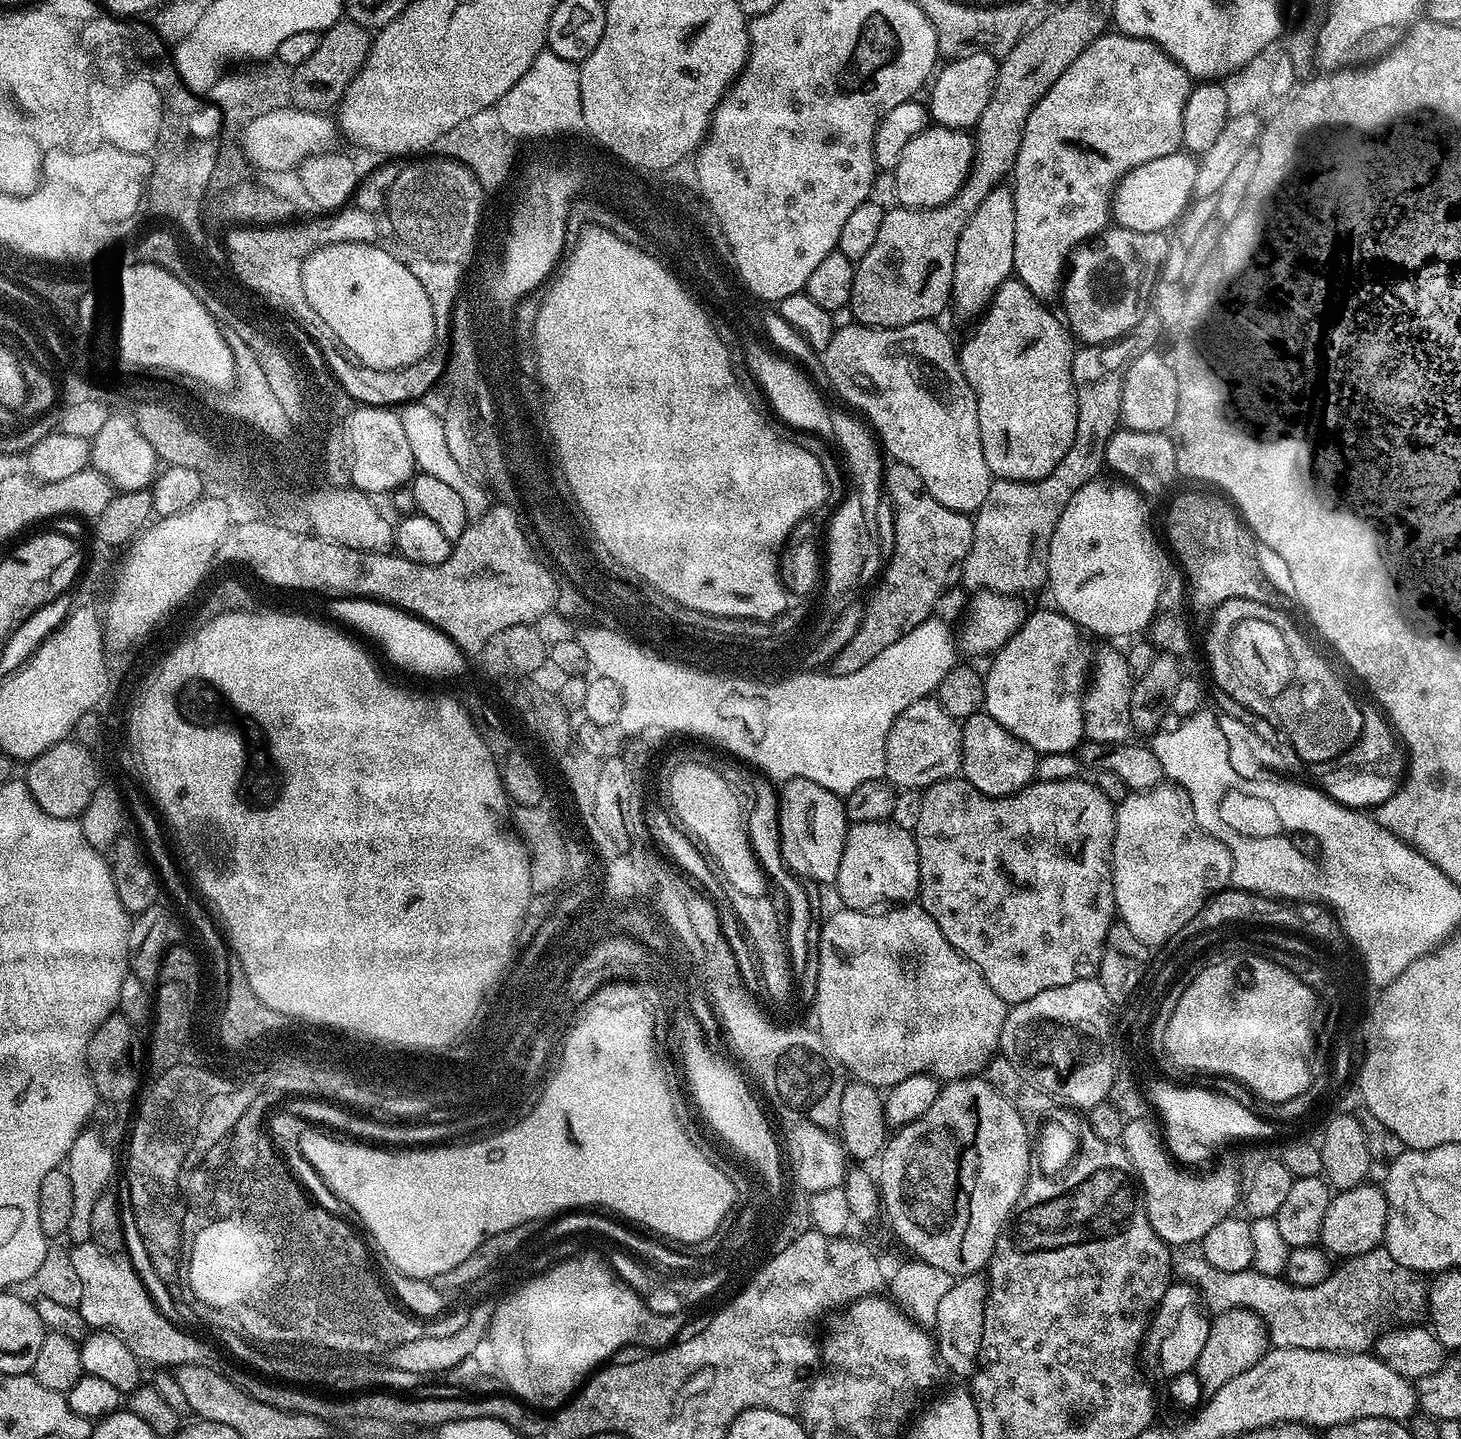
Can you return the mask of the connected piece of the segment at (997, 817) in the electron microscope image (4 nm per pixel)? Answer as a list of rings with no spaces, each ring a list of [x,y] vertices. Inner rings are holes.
[[[963,778],[939,780],[923,789],[920,800],[920,813],[916,816],[914,835],[918,846],[918,866],[920,867],[920,890],[918,903],[920,907],[938,922],[938,930],[946,934],[946,942],[954,946],[982,974],[982,978],[1011,1006],[1018,1002],[1026,1002],[1026,998],[1034,998],[1034,994],[1042,994],[1042,990],[1050,990],[1054,986],[1066,986],[1070,982],[1091,980],[1099,973],[1102,950],[1106,942],[1106,934],[1117,915],[1114,886],[1112,885],[1112,847],[1116,833],[1116,805],[1098,790],[1091,779],[1077,778],[1062,782],[1046,782],[1036,780],[1027,784],[1021,792],[1013,796],[987,796],[982,794],[970,782]]]

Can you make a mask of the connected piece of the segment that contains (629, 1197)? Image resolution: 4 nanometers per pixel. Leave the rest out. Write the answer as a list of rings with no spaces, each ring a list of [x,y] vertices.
[[[634,1002],[600,1004],[581,1018],[580,1028],[574,1029],[572,1036],[568,1034],[563,1037],[562,1046],[563,1044],[564,1056],[568,1060],[562,1061],[556,1068],[556,1075],[546,1080],[543,1085],[548,1096],[540,1100],[540,1108],[536,1108],[536,1112],[532,1112],[528,1120],[520,1124],[520,1128],[512,1128],[512,1132],[506,1131],[496,1140],[488,1141],[488,1144],[476,1144],[476,1148],[462,1148],[456,1152],[435,1152],[426,1146],[420,1146],[416,1148],[413,1156],[384,1156],[384,1152],[368,1152],[368,1142],[353,1142],[348,1138],[335,1140],[332,1136],[316,1133],[317,1129],[310,1126],[305,1129],[305,1135],[298,1142],[298,1151],[306,1154],[304,1164],[308,1168],[312,1167],[324,1179],[325,1186],[342,1203],[349,1204],[356,1211],[357,1218],[368,1227],[369,1234],[376,1239],[375,1247],[384,1255],[385,1261],[393,1269],[416,1279],[430,1280],[436,1274],[445,1274],[452,1270],[460,1262],[466,1261],[482,1242],[494,1234],[522,1226],[532,1220],[543,1222],[569,1210],[588,1210],[591,1209],[591,1204],[597,1204],[600,1207],[597,1209],[607,1210],[625,1221],[640,1224],[648,1232],[656,1232],[677,1245],[680,1243],[700,1246],[708,1236],[718,1230],[719,1224],[728,1213],[737,1207],[736,1188],[732,1185],[731,1178],[699,1148],[701,1145],[696,1140],[680,1138],[680,1134],[668,1122],[668,1116],[648,1118],[648,1108],[664,1098],[664,1088],[656,1088],[656,1074],[648,1072],[648,1016],[642,1015],[642,1006]]]

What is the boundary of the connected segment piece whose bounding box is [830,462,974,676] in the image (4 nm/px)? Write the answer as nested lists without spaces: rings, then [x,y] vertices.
[[[889,463],[883,471],[883,491],[892,499],[892,508],[896,511],[896,533],[892,540],[896,545],[892,548],[892,557],[888,560],[888,565],[883,565],[884,577],[880,580],[880,585],[876,588],[876,593],[869,600],[866,600],[864,617],[858,626],[858,634],[850,638],[850,643],[832,659],[830,672],[833,676],[842,674],[854,674],[854,670],[862,670],[870,658],[878,658],[886,646],[894,646],[902,634],[914,630],[927,620],[929,616],[937,611],[936,603],[940,600],[940,595],[947,590],[951,584],[959,585],[962,580],[966,554],[970,554],[970,546],[974,542],[974,520],[967,512],[950,510],[942,506],[928,493],[926,486],[922,486],[922,478],[910,470],[910,466]]]

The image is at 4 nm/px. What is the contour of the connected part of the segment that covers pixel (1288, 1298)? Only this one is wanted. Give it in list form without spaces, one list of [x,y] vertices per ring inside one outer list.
[[[1383,1246],[1361,1256],[1347,1257],[1337,1263],[1340,1265],[1337,1268],[1335,1265],[1318,1286],[1305,1288],[1289,1284],[1280,1276],[1267,1276],[1255,1270],[1214,1270],[1203,1255],[1195,1255],[1175,1261],[1175,1279],[1197,1289],[1201,1301],[1213,1313],[1243,1308],[1263,1317],[1269,1341],[1278,1348],[1367,1353],[1382,1336],[1380,1324],[1416,1326],[1428,1315],[1429,1285],[1425,1277],[1394,1262]]]

